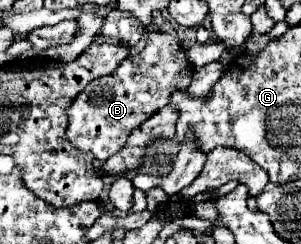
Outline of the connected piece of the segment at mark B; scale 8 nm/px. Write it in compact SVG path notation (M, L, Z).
M156 28L148 30L148 44L136 56L128 56L114 74L92 80L68 108L68 142L80 152L92 152L104 164L114 152L124 148L132 128L138 128L152 112L164 108L170 96L186 90L192 82L194 66L188 62L182 44Z

